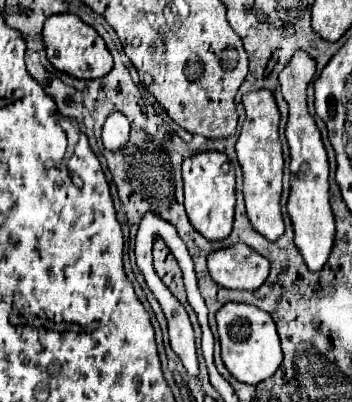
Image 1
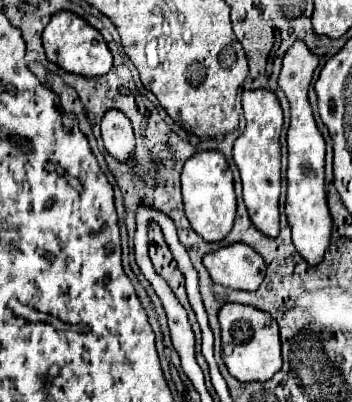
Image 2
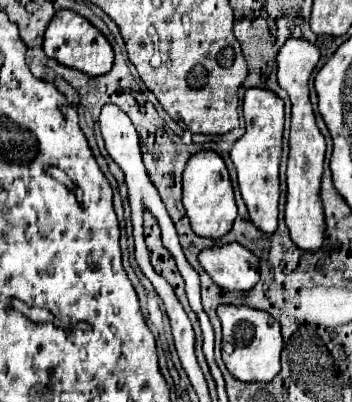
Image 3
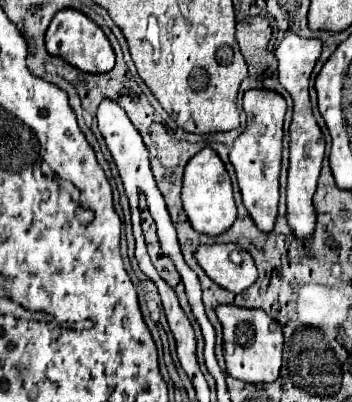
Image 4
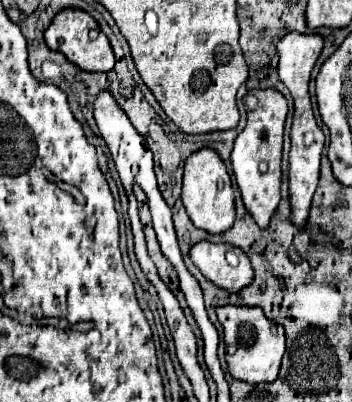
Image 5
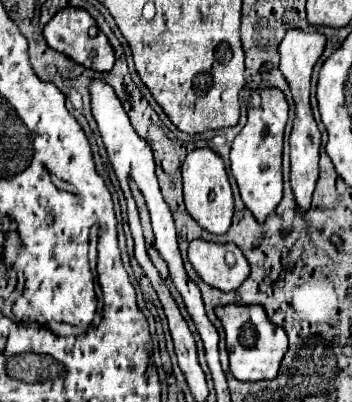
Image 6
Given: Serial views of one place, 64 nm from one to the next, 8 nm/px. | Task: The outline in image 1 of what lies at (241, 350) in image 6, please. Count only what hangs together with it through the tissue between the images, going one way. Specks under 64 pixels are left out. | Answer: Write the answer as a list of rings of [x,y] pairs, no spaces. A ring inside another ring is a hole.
[[[230,302],[216,312],[216,322],[222,344],[222,360],[236,380],[246,384],[258,384],[262,380],[268,380],[280,368],[280,338],[276,332],[276,324],[268,312],[250,304]]]

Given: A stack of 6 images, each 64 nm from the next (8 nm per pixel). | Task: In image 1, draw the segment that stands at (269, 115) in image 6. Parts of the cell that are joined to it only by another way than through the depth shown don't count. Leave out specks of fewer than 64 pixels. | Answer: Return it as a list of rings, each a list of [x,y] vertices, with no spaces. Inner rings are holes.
[[[254,90],[242,96],[242,104],[246,110],[246,124],[242,126],[240,138],[236,142],[236,156],[244,174],[244,200],[246,214],[256,232],[260,232],[268,240],[276,240],[284,232],[282,212],[280,212],[280,194],[282,194],[282,146],[278,140],[280,112],[276,106],[276,98],[268,90]]]

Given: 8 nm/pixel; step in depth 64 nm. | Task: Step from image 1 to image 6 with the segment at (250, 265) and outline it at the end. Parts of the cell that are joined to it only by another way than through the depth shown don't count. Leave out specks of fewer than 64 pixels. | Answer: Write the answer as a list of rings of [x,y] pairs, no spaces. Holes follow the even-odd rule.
[[[192,240],[188,246],[188,260],[206,284],[224,292],[236,290],[250,274],[250,266],[236,244]],[[226,252],[232,252],[236,256],[236,264],[226,264]]]

